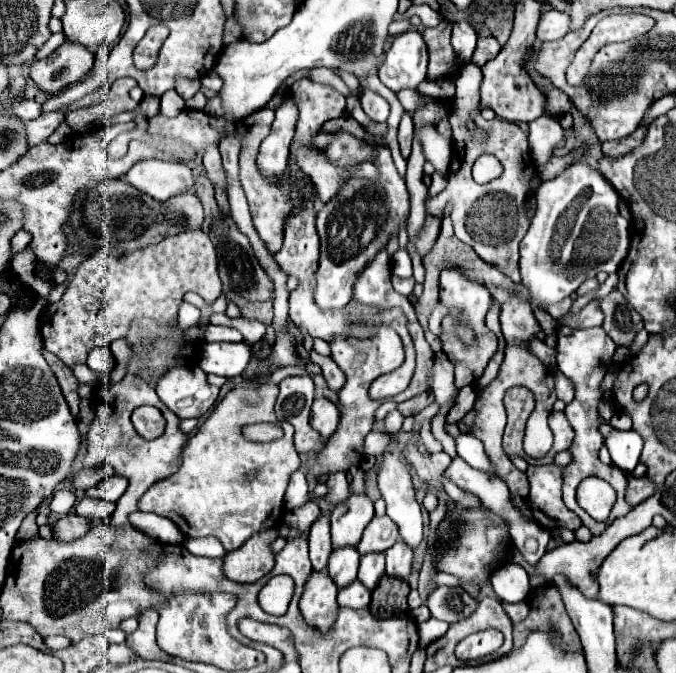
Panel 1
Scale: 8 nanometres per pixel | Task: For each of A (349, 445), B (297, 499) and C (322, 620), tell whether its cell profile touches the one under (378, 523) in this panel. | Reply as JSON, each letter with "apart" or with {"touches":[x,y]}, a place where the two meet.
{"A":"apart","B":"apart","C":"apart"}

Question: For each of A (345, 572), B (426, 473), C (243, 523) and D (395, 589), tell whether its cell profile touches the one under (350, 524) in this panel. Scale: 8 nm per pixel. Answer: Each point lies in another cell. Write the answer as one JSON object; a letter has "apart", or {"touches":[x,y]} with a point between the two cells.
{"A":{"touches":[344,545]},"B":"apart","C":"apart","D":"apart"}

